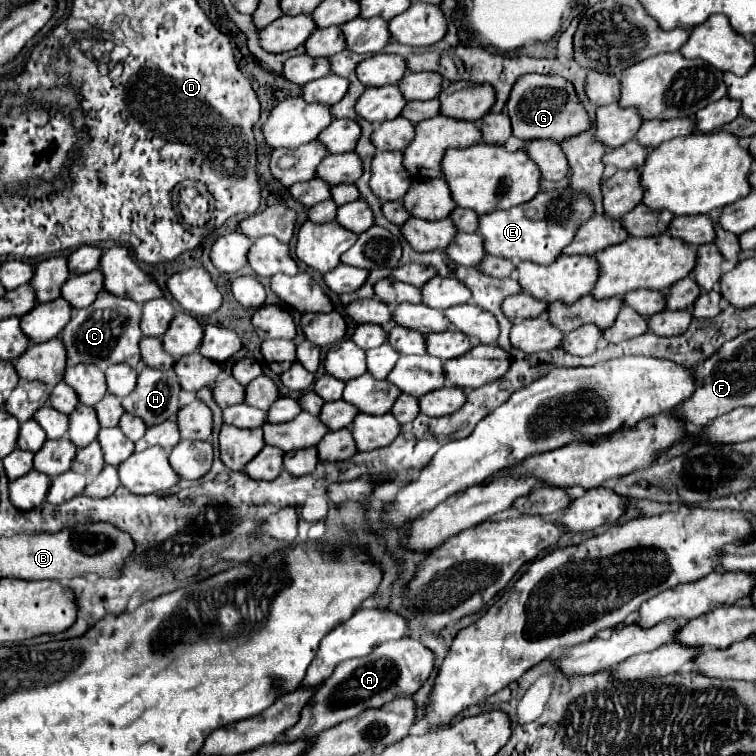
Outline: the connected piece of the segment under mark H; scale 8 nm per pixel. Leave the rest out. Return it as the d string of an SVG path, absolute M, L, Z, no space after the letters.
M144 367L138 375L138 385L136 389L122 399L122 407L128 411L128 413L136 413L138 417L144 419L146 425L156 425L156 423L162 423L166 419L170 419L172 415L178 413L178 401L180 401L180 383L178 383L178 377L174 373L174 369L168 369L168 371L162 371L162 369L150 369L150 367Z

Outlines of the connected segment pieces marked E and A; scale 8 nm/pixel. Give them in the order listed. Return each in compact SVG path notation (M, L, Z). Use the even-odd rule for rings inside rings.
M560 185L552 191L540 191L532 201L506 211L496 211L480 217L478 233L484 237L488 255L506 257L512 261L536 261L550 265L572 243L584 221L594 217L594 201L580 189Z
M412 637L386 641L378 645L368 657L342 661L334 669L332 677L328 677L318 687L314 699L304 707L300 721L292 729L288 729L282 739L294 741L300 737L316 737L320 731L360 715L364 709L382 707L384 703L396 697L414 695L420 689L420 685L430 677L432 669L434 669L434 653Z

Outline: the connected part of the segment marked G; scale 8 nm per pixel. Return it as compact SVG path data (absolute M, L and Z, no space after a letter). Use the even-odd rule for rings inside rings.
M524 75L520 77L512 87L506 111L512 119L514 137L522 141L552 139L560 143L592 127L590 115L586 113L582 101L576 97L574 85L560 75Z

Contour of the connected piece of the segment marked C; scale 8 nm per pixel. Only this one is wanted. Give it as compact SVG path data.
M100 291L98 299L90 307L74 311L70 323L62 331L62 341L68 353L68 365L94 363L100 369L106 369L114 363L128 363L132 367L138 367L140 339L140 305L124 297L116 297L108 291Z

